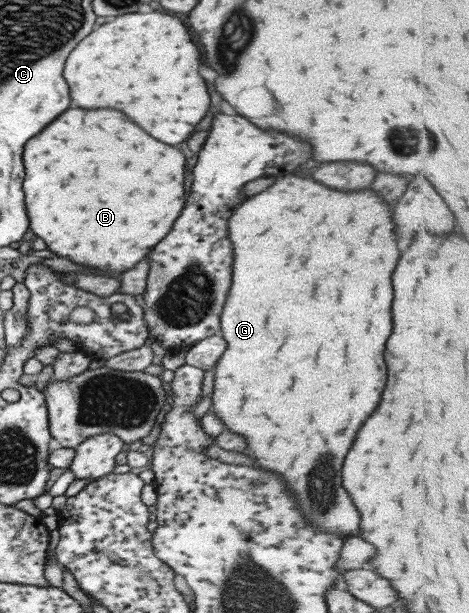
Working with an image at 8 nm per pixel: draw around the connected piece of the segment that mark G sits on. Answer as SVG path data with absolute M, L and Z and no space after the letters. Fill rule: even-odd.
M280 176L268 188L244 199L238 208L232 210L232 216L226 222L226 233L228 233L228 241L232 245L233 252L232 280L230 280L219 318L219 330L223 334L222 339L225 341L226 351L216 361L214 367L214 391L210 411L222 421L224 429L246 438L248 456L252 456L256 460L252 466L262 466L264 470L272 470L272 472L284 476L284 486L293 493L302 516L310 521L315 529L336 533L344 539L356 536L360 518L358 518L356 508L350 502L350 496L346 494L344 487L340 486L338 470L342 466L344 454L348 452L348 448L354 440L356 430L366 420L366 416L376 408L380 392L386 382L386 368L382 362L382 350L384 350L384 342L392 330L392 324L390 324L390 300L392 300L390 276L392 276L392 270L398 260L396 234L394 234L394 224L390 218L390 206L386 206L384 200L378 198L372 190L340 192L340 190L326 188L310 178ZM304 368L308 368L308 370L310 368L312 370L328 368L328 370L338 370L338 372L302 372Z

